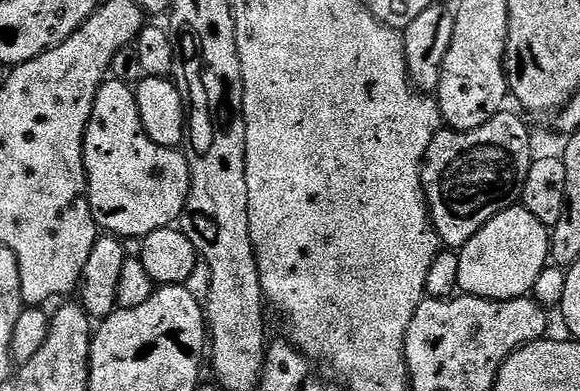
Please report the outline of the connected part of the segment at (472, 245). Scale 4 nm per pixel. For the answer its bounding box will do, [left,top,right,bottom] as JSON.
[457,205,551,299]

